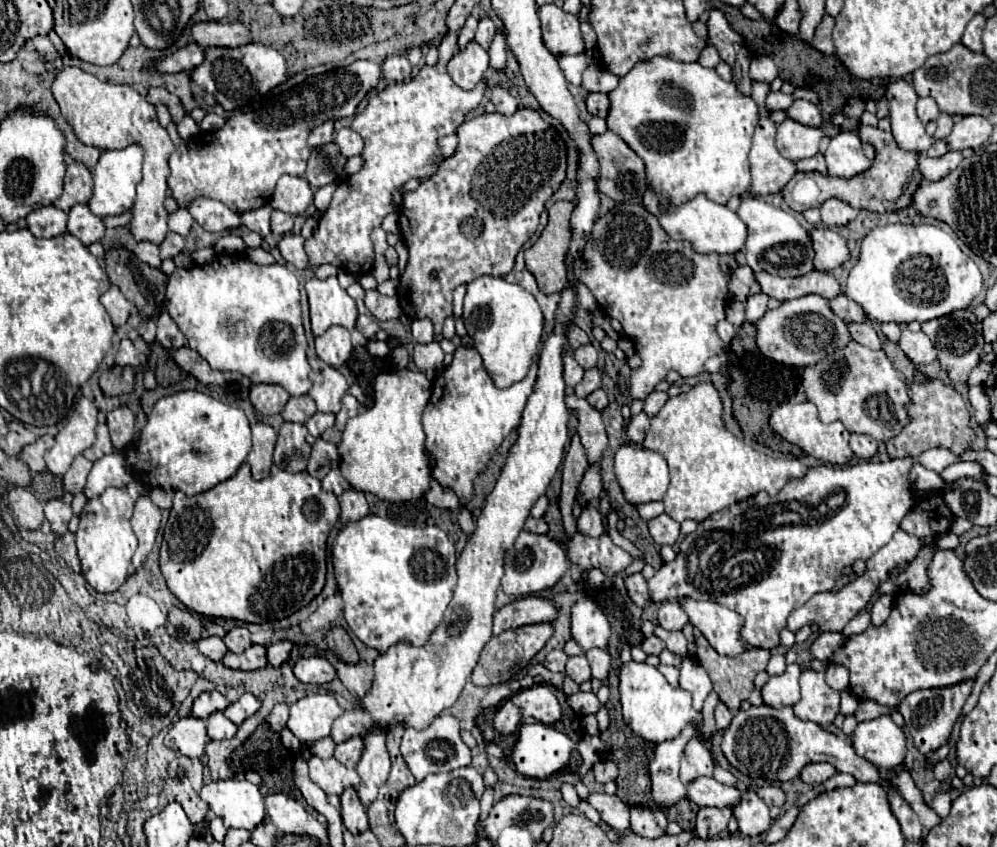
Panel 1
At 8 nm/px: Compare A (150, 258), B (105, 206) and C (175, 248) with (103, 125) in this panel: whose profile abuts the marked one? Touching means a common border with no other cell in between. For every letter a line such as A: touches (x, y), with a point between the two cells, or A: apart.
A: touches (149, 242)
B: touches (141, 166)
C: touches (164, 238)

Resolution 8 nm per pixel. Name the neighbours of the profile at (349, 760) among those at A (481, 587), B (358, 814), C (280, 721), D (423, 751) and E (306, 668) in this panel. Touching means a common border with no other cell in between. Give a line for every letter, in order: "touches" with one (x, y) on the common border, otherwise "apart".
A: touches (349, 738)
B: apart
C: apart
D: apart
E: apart

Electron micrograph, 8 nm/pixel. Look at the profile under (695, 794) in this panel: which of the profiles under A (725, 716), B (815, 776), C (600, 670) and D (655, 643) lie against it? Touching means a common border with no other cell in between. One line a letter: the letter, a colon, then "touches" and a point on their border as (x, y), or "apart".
A: apart
B: apart
C: apart
D: apart

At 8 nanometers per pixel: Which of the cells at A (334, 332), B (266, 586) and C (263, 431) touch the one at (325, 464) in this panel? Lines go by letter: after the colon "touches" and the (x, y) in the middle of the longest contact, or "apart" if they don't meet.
A: apart
B: touches (312, 475)
C: apart

